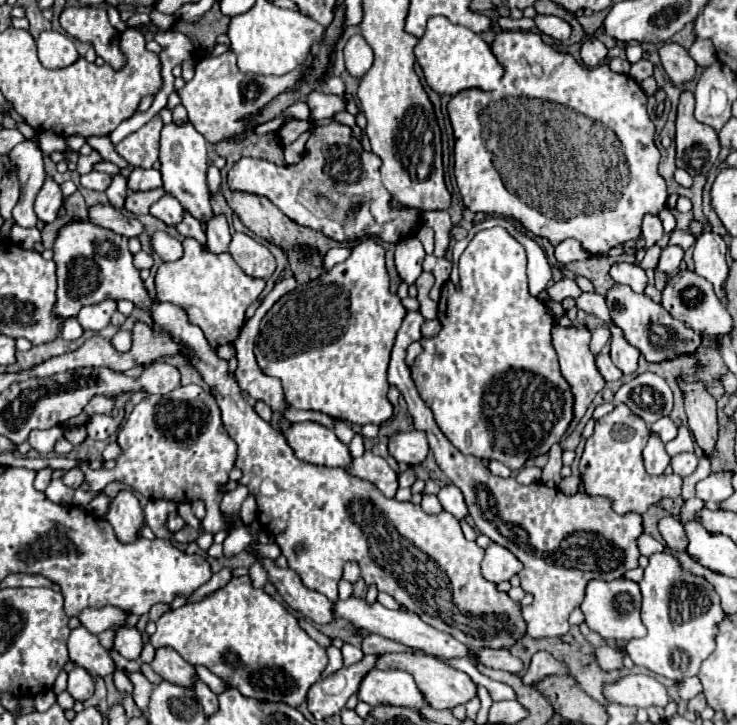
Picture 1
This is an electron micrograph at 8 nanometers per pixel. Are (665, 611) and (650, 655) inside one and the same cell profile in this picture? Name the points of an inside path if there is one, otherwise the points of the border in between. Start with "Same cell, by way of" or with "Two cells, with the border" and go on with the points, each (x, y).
Same cell, by way of (662, 633)

